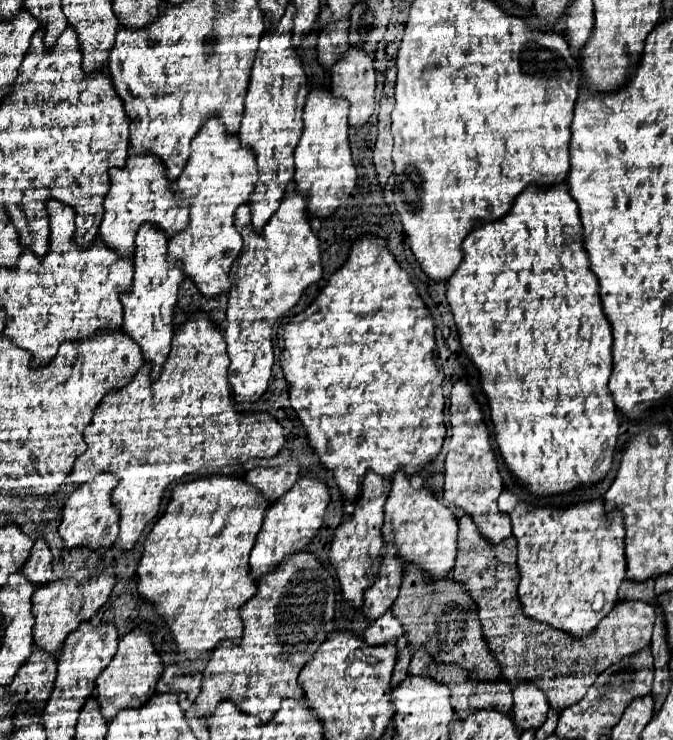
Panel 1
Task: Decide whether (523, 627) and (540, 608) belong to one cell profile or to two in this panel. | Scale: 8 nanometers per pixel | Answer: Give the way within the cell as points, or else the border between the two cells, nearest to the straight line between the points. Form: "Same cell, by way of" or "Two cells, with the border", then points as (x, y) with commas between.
Two cells, with the border (517, 559), (519, 573), (517, 592), (524, 615), (534, 621), (558, 628), (558, 631), (563, 631), (572, 637), (578, 639), (585, 639), (587, 637)

